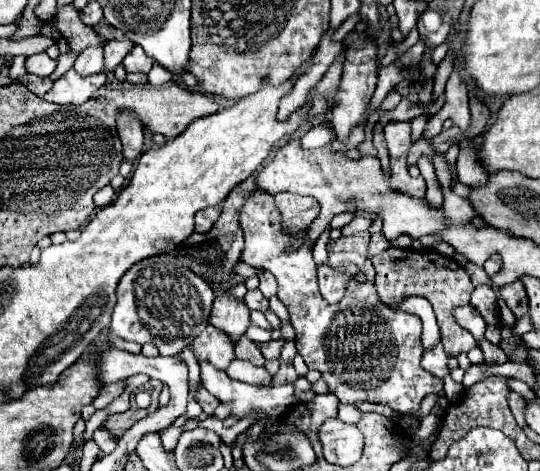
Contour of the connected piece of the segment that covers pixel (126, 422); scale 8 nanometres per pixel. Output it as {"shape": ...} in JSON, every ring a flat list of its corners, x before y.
{"shape":[[131,399,131,409,129,409,129,411,107,417,103,425,105,425,111,433,117,433,117,435,121,437,121,435,123,435,123,433,133,425,133,423,137,423,137,419,141,419,143,415,145,415,145,411,139,409,139,407,135,405,135,401]]}

